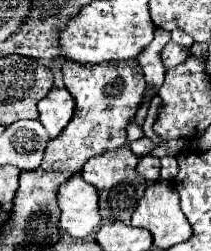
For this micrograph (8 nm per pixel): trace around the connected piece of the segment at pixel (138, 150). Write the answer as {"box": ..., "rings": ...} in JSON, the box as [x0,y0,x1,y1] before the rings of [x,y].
{"box":[129,135,155,157],"rings":[[[143,135],[141,139],[133,141],[129,147],[133,149],[133,153],[135,153],[135,155],[139,155],[139,157],[141,157],[141,155],[149,155],[149,153],[151,153],[151,149],[155,147],[155,143],[153,143],[149,137],[145,137],[145,135]]]}

